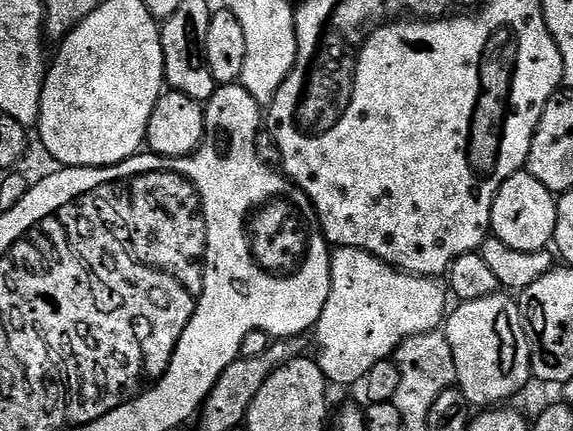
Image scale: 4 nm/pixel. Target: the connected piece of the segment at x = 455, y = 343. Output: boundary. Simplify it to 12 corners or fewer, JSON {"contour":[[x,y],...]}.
{"contour":[[514,296],[458,302],[445,318],[457,388],[502,406],[532,380]]}

